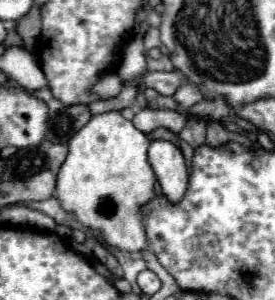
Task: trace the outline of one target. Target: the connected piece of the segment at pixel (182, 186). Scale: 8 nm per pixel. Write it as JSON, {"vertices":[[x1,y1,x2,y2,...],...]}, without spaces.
{"vertices":[[155,139,149,147,149,165,155,171,161,195,167,197,169,203,179,203,189,183,183,153,171,141]]}

